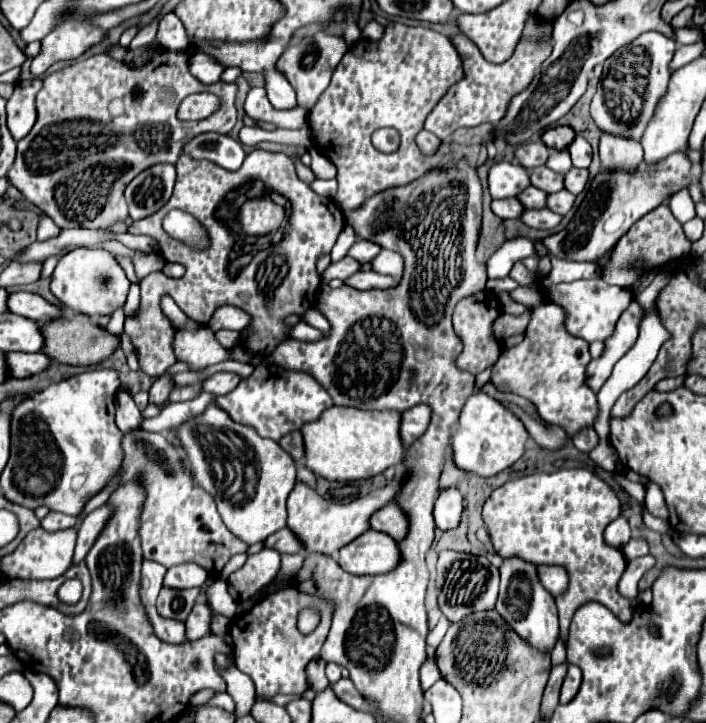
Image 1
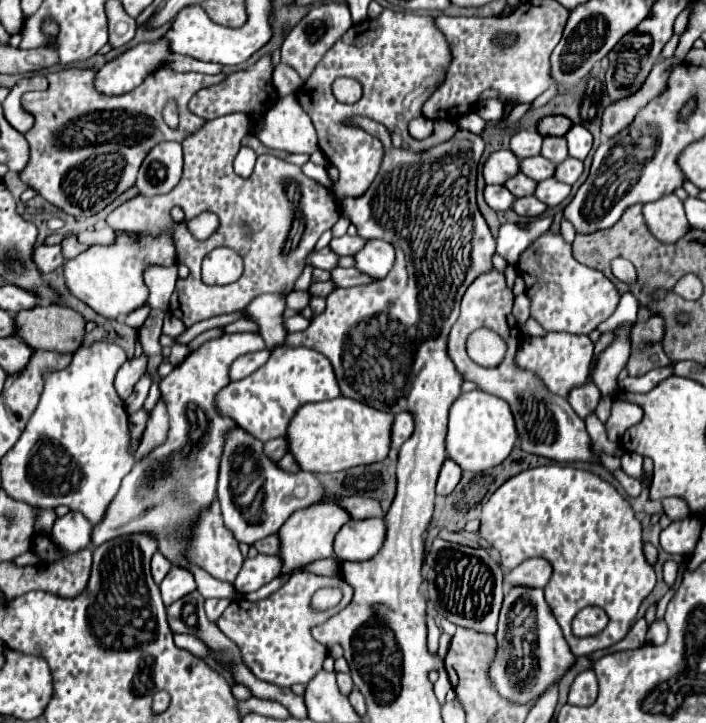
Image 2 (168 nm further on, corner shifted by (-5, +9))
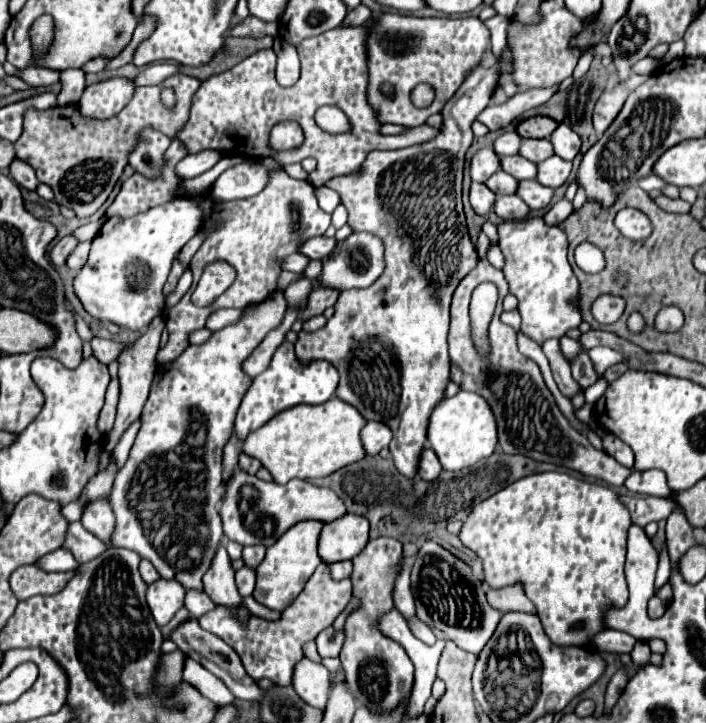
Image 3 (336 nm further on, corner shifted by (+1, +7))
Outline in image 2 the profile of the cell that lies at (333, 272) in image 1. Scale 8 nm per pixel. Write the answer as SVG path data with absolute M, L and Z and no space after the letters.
M323 248L323 250L313 250L307 256L307 264L313 268L323 268L323 270L333 270L337 266L339 256L331 254L331 248Z

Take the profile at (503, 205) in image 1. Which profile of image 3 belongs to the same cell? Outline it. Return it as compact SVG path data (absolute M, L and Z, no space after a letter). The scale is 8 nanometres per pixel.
M479 182L471 184L469 200L471 200L471 206L477 214L489 214L491 208L493 208L495 198L497 196L493 192L489 192L489 188L485 188L485 184L479 184Z

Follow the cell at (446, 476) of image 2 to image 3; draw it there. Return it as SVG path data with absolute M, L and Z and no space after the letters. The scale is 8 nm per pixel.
M427 446L423 450L423 456L421 456L421 464L419 464L419 476L425 480L425 482L433 482L439 478L439 474L443 472L441 468L441 462L437 460L437 454Z

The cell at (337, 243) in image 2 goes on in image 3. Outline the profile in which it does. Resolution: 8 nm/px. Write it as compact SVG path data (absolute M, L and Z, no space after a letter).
M317 236L317 238L307 240L307 242L299 248L299 252L303 252L303 254L309 256L309 258L319 258L319 260L323 260L325 256L329 256L329 252L333 252L335 246L337 246L337 240L335 240L335 238Z

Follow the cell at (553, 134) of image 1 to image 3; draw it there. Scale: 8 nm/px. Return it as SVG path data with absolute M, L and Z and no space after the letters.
M533 116L533 118L521 120L517 126L517 132L521 138L549 138L557 126L559 124L549 116Z

